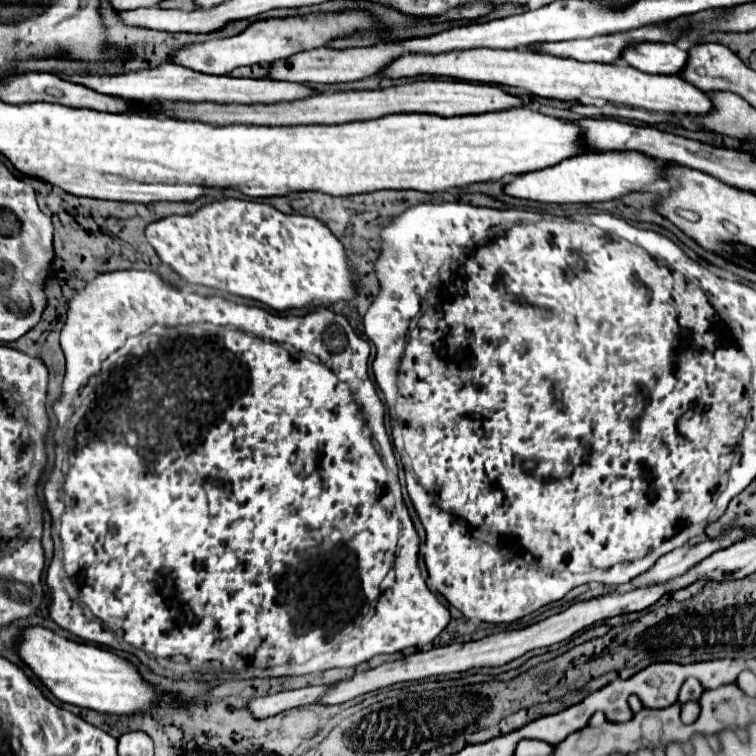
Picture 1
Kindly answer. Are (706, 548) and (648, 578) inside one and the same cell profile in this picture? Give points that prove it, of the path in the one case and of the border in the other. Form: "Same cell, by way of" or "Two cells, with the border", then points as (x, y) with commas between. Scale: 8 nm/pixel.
Same cell, by way of (670, 569)

